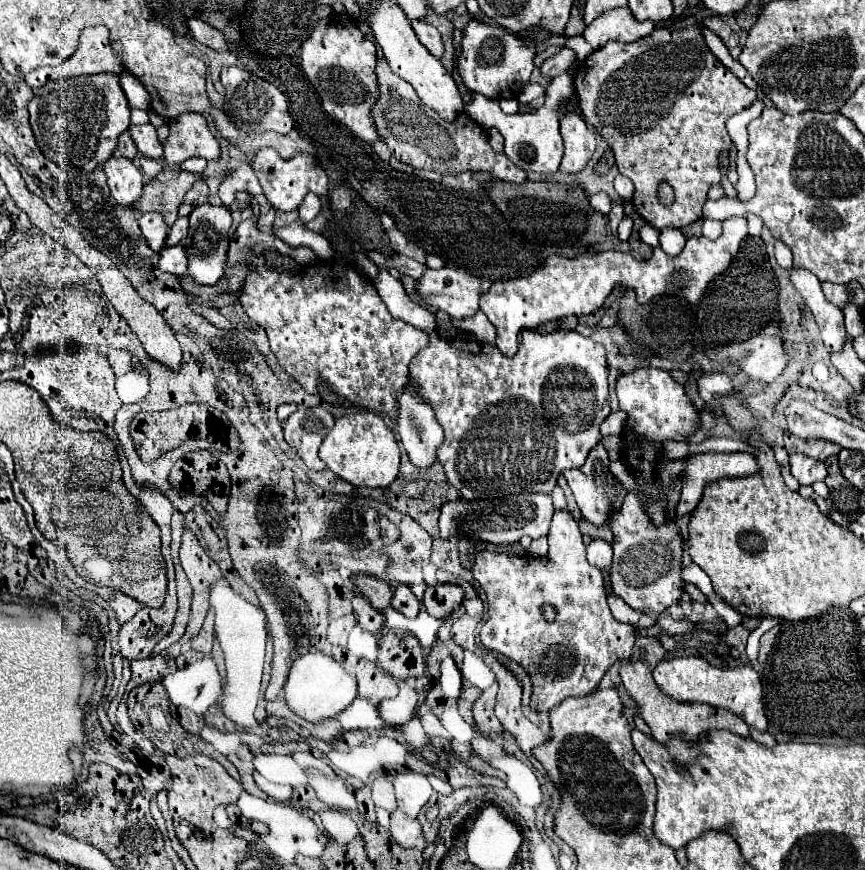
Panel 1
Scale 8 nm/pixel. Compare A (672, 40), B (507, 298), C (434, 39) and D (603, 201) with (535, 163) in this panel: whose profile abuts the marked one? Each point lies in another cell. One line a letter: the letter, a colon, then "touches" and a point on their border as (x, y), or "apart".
A: touches (573, 83)
B: apart
C: apart
D: apart

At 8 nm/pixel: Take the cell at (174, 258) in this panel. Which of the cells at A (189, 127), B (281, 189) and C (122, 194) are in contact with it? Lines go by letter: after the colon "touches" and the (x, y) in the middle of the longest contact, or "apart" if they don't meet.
A: apart
B: apart
C: apart

